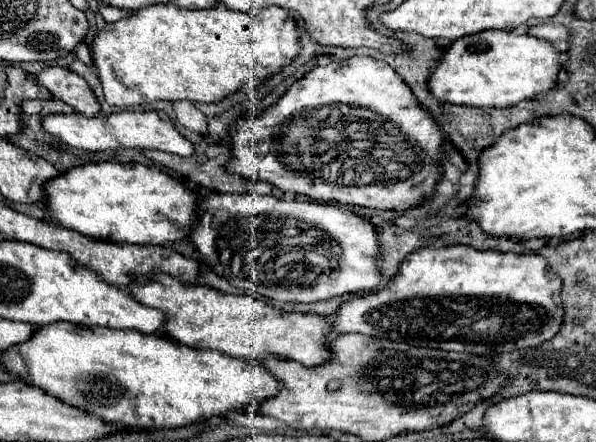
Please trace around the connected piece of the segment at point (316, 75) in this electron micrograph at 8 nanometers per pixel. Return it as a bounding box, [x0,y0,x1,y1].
[226,55,444,211]

